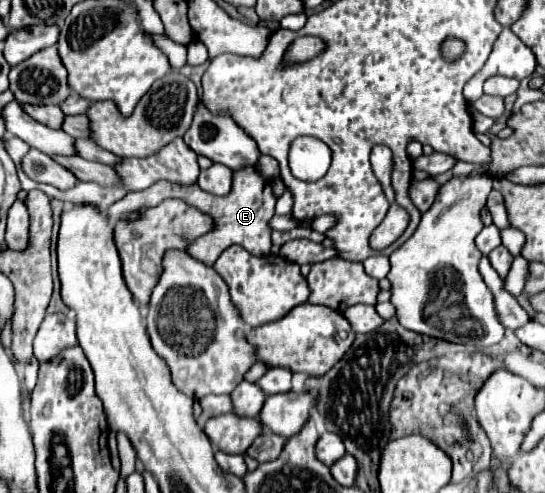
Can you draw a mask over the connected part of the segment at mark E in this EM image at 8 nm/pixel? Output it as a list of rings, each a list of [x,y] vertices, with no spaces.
[[[247,166],[243,170],[237,170],[233,174],[233,188],[231,188],[231,192],[227,196],[209,194],[209,192],[201,190],[197,184],[179,186],[179,184],[173,184],[173,182],[155,182],[155,186],[149,186],[147,190],[129,192],[125,198],[115,202],[107,210],[107,216],[109,216],[109,220],[127,218],[127,214],[129,214],[129,218],[133,218],[143,206],[155,206],[165,198],[183,198],[185,202],[199,208],[201,212],[207,212],[215,220],[215,230],[209,232],[203,238],[197,238],[189,248],[189,254],[193,258],[203,260],[203,264],[213,266],[215,260],[219,258],[219,254],[225,248],[229,248],[231,244],[239,244],[239,246],[243,246],[247,252],[251,252],[255,256],[267,256],[271,252],[271,232],[273,230],[269,226],[269,220],[275,214],[275,196],[273,196],[271,184],[263,176],[259,176],[255,168]]]

